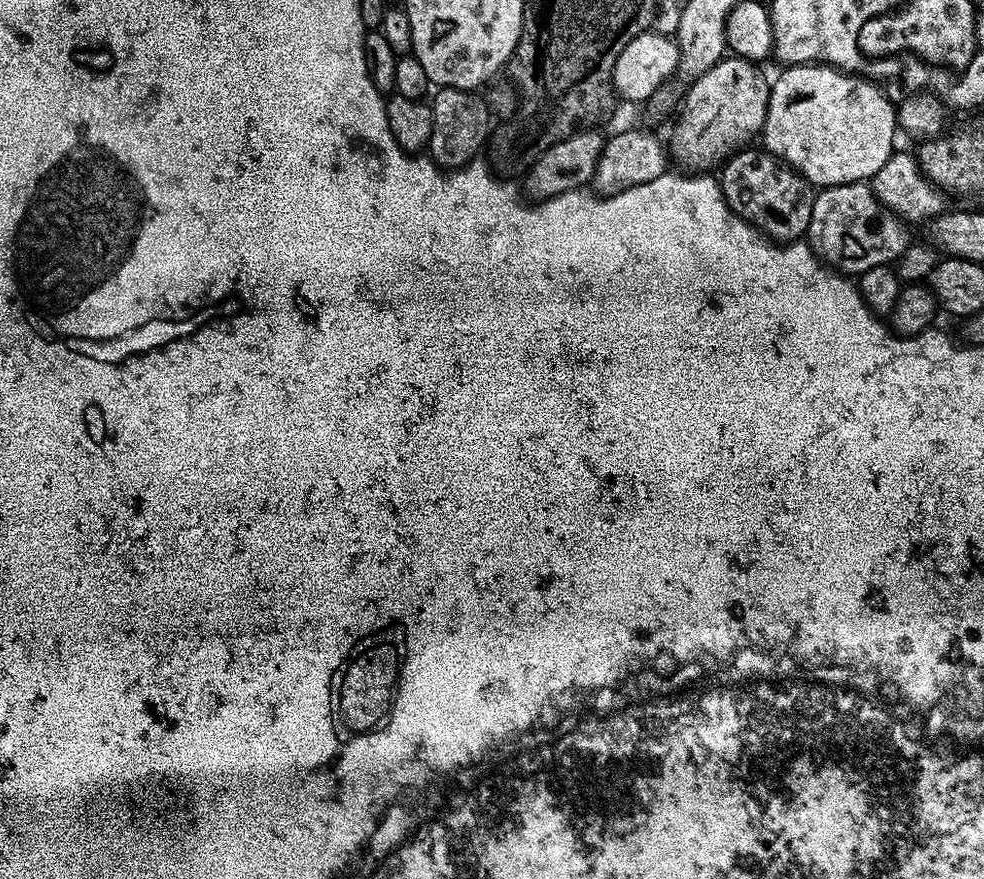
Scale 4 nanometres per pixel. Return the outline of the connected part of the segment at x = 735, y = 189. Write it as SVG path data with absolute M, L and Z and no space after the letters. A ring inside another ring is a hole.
M749 146L724 161L718 172L720 193L741 220L747 220L753 229L761 228L765 237L773 236L768 238L776 242L799 241L810 226L813 185L771 152L757 148Z

